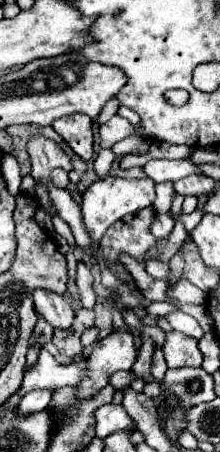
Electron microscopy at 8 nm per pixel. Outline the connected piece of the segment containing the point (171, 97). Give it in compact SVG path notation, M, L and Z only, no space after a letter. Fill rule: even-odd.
M185 89L167 90L164 96L166 101L171 105L175 105L175 107L181 107L181 105L185 105L189 101L189 93Z

